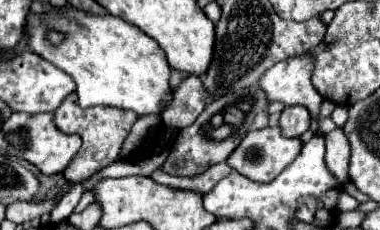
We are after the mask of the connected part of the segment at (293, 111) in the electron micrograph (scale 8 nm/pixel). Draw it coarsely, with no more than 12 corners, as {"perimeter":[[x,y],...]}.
{"perimeter":[[287,106],[279,126],[289,138],[309,130],[311,116],[305,106]]}

